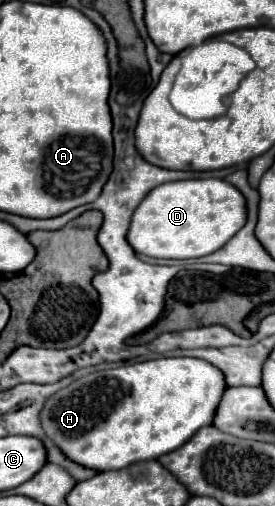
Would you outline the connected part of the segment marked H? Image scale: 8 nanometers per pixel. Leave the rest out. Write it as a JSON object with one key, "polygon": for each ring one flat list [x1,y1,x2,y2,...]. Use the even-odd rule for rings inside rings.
{"polygon":[[161,357,135,365,122,365,117,369,95,371,73,381,45,401,39,419,45,435,73,463,95,471,123,469,131,463,151,461,171,453,191,439,191,435,203,425,211,425,219,393,223,393,225,387,227,385,223,383,223,377,219,377,219,369,211,369,205,361,191,357]]}

